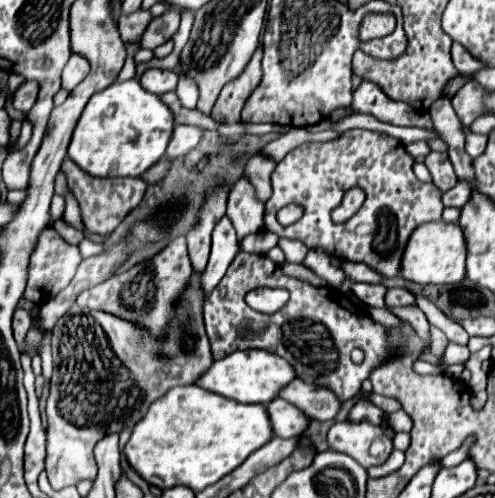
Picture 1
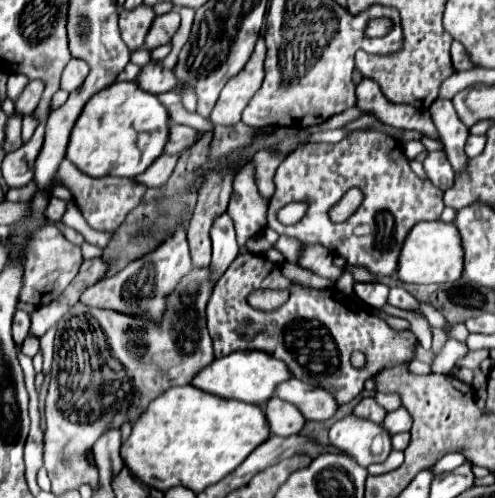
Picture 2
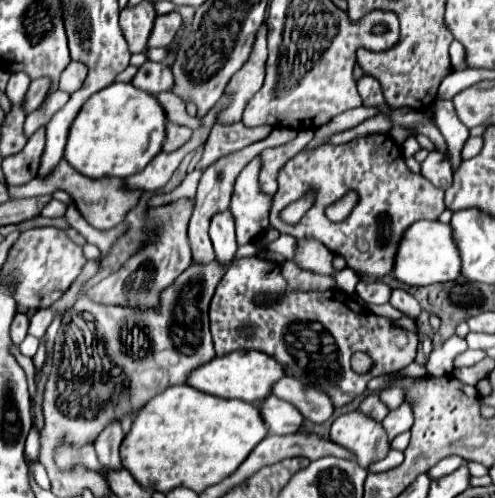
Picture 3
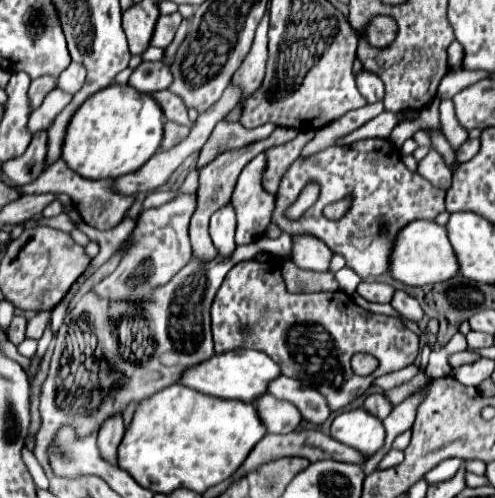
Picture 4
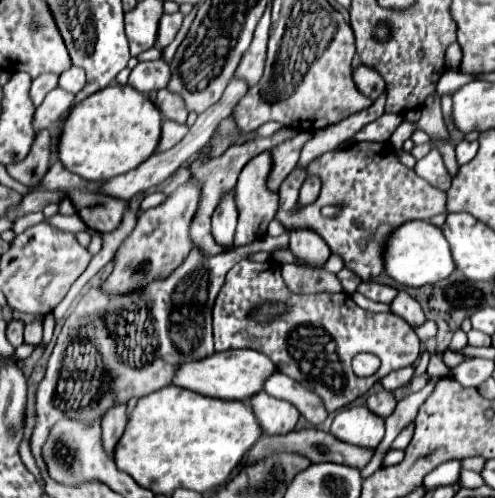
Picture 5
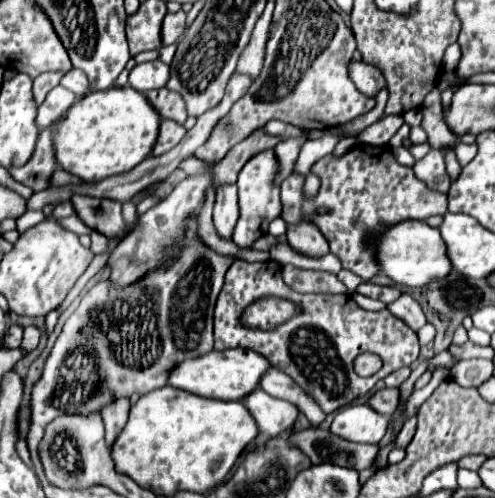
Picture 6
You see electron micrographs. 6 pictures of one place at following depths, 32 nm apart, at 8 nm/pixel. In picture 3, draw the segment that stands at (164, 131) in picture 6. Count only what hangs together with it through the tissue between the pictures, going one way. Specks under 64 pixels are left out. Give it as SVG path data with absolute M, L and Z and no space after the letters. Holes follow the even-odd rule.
M168 124L168 140L164 142L164 150L166 152L174 152L178 150L182 144L186 144L184 140L192 138L192 130L188 126L178 126L178 124Z

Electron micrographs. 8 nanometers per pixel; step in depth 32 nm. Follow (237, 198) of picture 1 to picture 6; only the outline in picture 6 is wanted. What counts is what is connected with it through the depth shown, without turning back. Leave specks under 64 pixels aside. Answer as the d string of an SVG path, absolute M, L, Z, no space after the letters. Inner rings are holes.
M264 150L260 154L256 154L240 170L238 182L236 182L240 218L238 218L238 224L236 224L234 234L232 234L232 240L234 240L236 246L246 248L252 242L256 242L260 236L264 236L264 220L266 220L266 232L268 232L268 224L276 216L280 216L280 190L278 190L278 186L272 186L276 170L278 170L278 162L276 162L276 156L274 156L274 150Z

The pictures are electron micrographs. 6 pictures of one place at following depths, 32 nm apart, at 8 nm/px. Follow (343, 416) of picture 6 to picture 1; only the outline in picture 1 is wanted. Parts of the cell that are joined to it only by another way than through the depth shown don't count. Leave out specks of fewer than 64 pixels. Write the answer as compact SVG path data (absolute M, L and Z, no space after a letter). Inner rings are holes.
M338 422L328 432L328 446L352 456L364 468L380 466L392 452L392 440L380 426L364 422Z

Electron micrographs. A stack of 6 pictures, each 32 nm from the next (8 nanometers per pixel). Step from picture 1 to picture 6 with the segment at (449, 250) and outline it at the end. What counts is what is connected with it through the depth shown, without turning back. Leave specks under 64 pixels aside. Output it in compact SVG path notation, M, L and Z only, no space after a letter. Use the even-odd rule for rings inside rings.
M404 220L400 226L388 228L378 238L372 238L370 244L376 248L376 258L380 260L380 270L396 284L418 288L430 282L442 280L452 272L452 262L448 258L446 242L438 228L428 226L420 220Z

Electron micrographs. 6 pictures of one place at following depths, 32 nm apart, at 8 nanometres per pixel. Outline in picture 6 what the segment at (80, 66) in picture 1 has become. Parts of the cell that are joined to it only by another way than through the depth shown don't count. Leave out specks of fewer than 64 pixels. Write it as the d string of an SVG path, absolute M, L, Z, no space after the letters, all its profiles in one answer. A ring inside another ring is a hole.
M72 68L72 70L68 70L68 72L62 76L60 86L72 90L76 96L82 96L82 94L86 94L86 90L88 90L88 78L84 76L82 70Z

